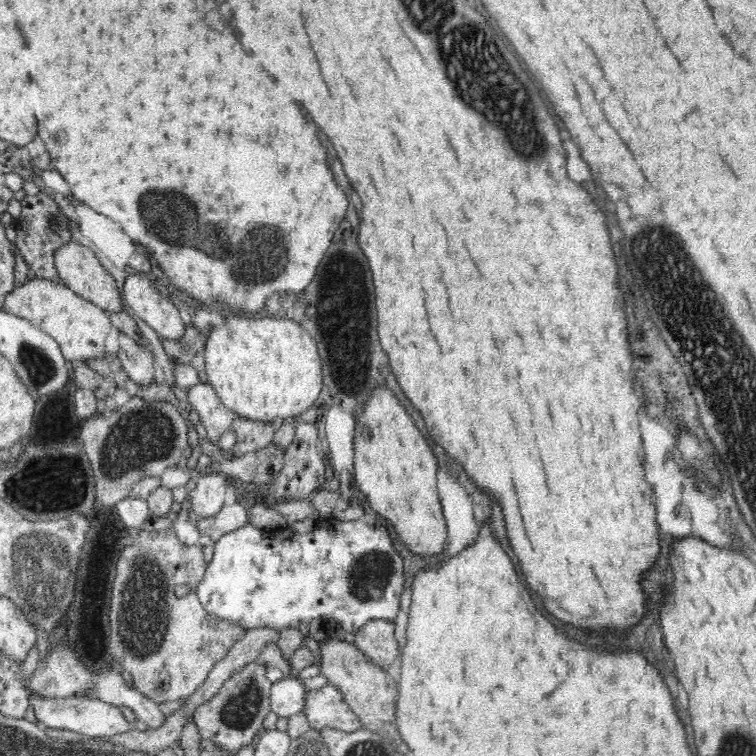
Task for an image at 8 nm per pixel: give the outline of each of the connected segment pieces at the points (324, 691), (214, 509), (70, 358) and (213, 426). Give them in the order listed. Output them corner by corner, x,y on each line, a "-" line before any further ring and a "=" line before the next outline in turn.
330,683
320,689
307,690
302,712
313,732
335,729
350,733
363,728
358,716
344,701
340,689
=
208,473
195,480
196,488
189,495
188,501
197,517
214,516
224,506
226,489
229,486
226,477
220,473
=
36,277
26,280
22,286
4,296
3,308
4,311
25,318
42,329
59,345
62,355
69,363
103,359
108,356
106,337
112,328
110,313
78,296
60,279
=
205,380
187,389
186,410
196,422
202,422
212,443
230,429
237,417
234,411
224,406
216,389

